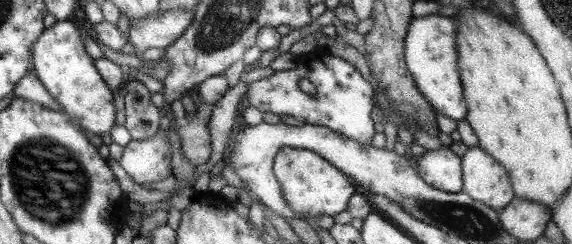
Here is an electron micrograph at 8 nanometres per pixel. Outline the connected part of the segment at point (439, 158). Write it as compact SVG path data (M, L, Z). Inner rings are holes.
M449 146L426 150L417 162L416 170L428 185L448 193L463 191L461 157Z

